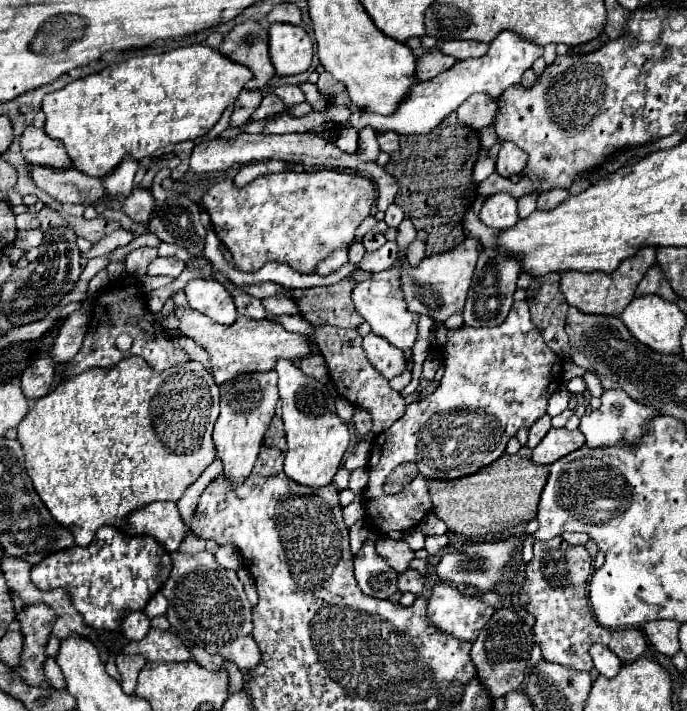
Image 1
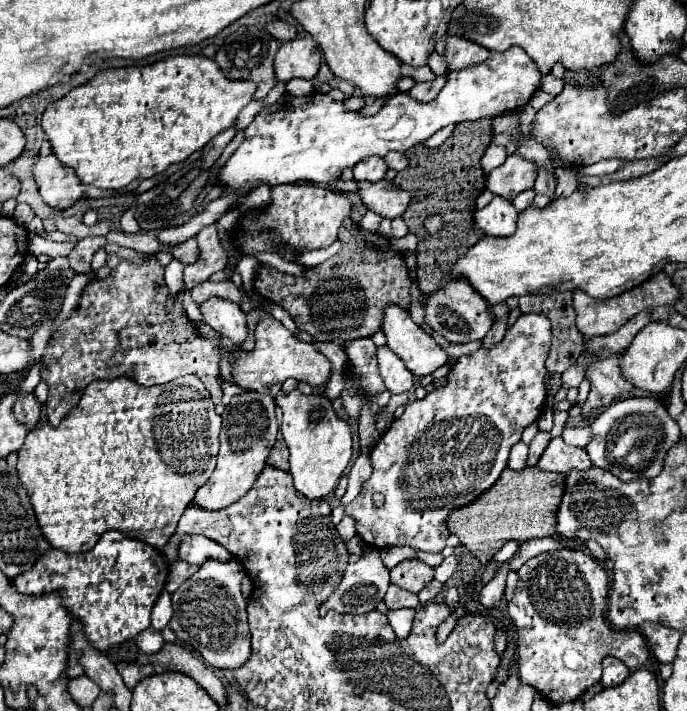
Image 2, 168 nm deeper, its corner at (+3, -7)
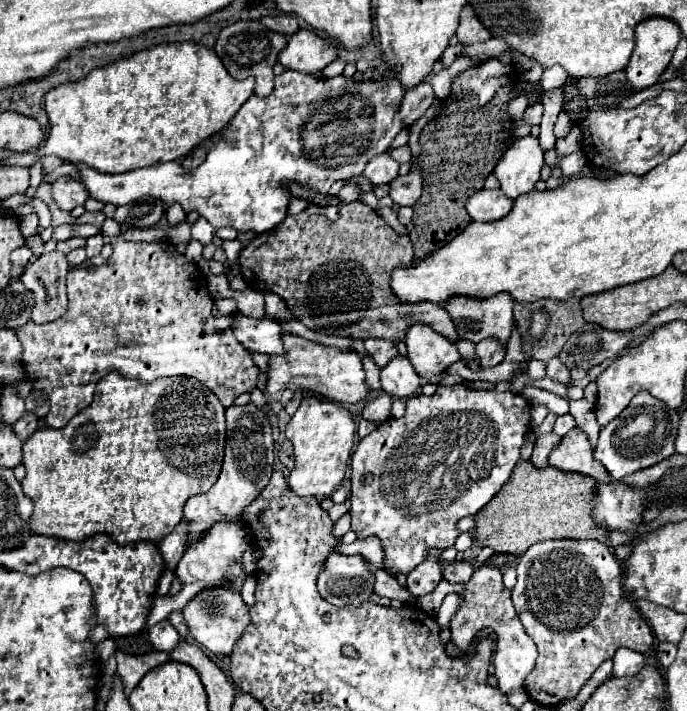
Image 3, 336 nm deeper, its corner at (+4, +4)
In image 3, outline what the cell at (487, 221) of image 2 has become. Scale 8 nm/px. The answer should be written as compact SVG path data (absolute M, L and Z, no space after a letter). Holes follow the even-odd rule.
M479 190L467 200L467 212L477 222L495 222L505 218L511 208L513 200L509 200L501 190Z

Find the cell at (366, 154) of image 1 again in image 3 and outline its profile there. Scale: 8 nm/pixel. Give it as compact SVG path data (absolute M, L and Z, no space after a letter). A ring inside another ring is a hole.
M377 154L371 158L363 170L363 176L371 184L389 184L397 176L399 164L389 154Z

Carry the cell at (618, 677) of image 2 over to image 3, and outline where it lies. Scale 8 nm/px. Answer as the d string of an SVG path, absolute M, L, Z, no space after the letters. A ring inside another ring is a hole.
M619 648L613 656L613 676L635 676L643 664L643 654L629 648Z

